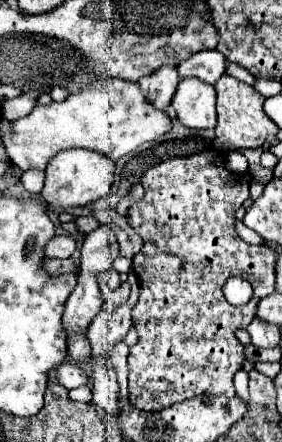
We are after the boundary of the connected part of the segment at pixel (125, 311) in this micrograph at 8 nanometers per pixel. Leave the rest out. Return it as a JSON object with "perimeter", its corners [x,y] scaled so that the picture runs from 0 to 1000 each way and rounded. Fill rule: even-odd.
{"perimeter":[[[429,688],[401,710],[387,729],[387,760],[401,774],[422,774],[443,765],[457,738],[465,738],[465,697],[450,688]]]}

